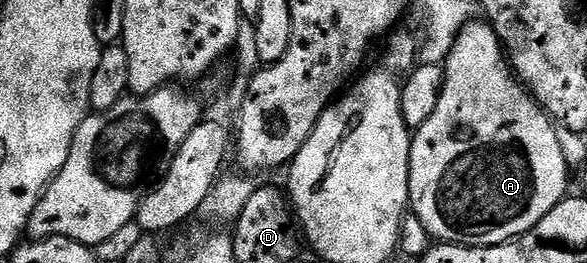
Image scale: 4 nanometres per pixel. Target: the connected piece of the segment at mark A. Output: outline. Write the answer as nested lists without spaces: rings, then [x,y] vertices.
[[[483,19],[468,21],[467,25],[455,37],[451,53],[446,59],[443,71],[443,90],[441,91],[441,99],[437,103],[437,111],[433,111],[433,115],[429,115],[429,120],[420,129],[414,130],[411,139],[411,170],[409,171],[410,212],[415,213],[417,219],[421,219],[421,223],[427,228],[427,232],[439,243],[450,243],[452,245],[496,245],[497,243],[505,243],[515,237],[519,237],[537,223],[541,223],[541,219],[545,219],[545,215],[549,215],[549,211],[553,211],[553,207],[557,207],[557,203],[568,196],[567,174],[569,174],[569,168],[565,157],[561,153],[561,146],[559,146],[557,141],[556,128],[556,122],[552,121],[539,108],[534,97],[527,92],[519,78],[515,76],[505,56],[505,50],[499,43],[499,36],[495,34],[490,24]]]

